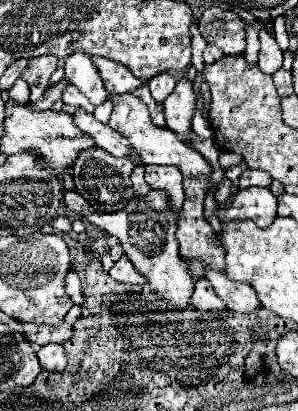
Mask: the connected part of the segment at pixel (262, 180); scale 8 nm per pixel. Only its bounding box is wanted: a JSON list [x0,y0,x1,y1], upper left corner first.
[238,168,272,188]

